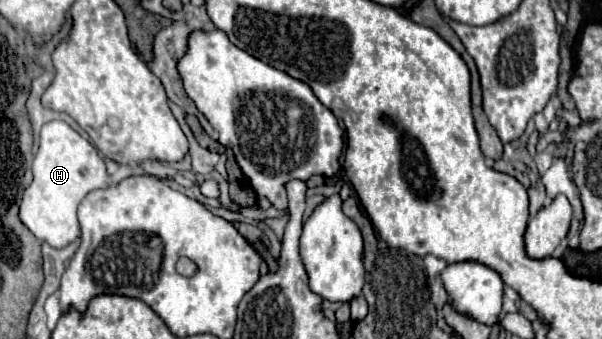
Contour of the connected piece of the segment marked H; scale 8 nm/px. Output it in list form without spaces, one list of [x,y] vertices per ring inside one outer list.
[[[50,121],[42,127],[40,147],[32,163],[34,181],[24,191],[20,203],[20,221],[50,247],[64,247],[80,235],[76,207],[88,191],[108,185],[108,173],[96,147],[78,135],[64,121]]]

